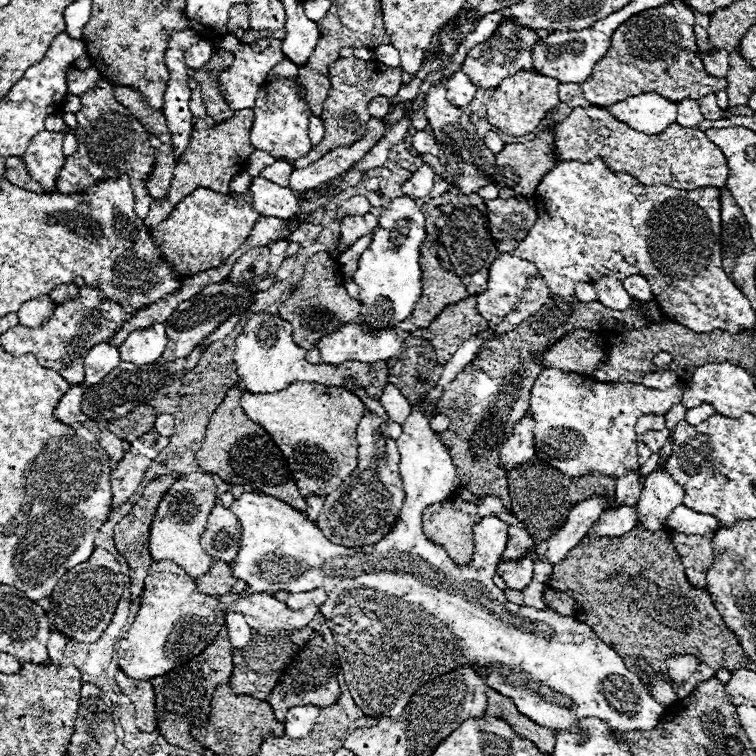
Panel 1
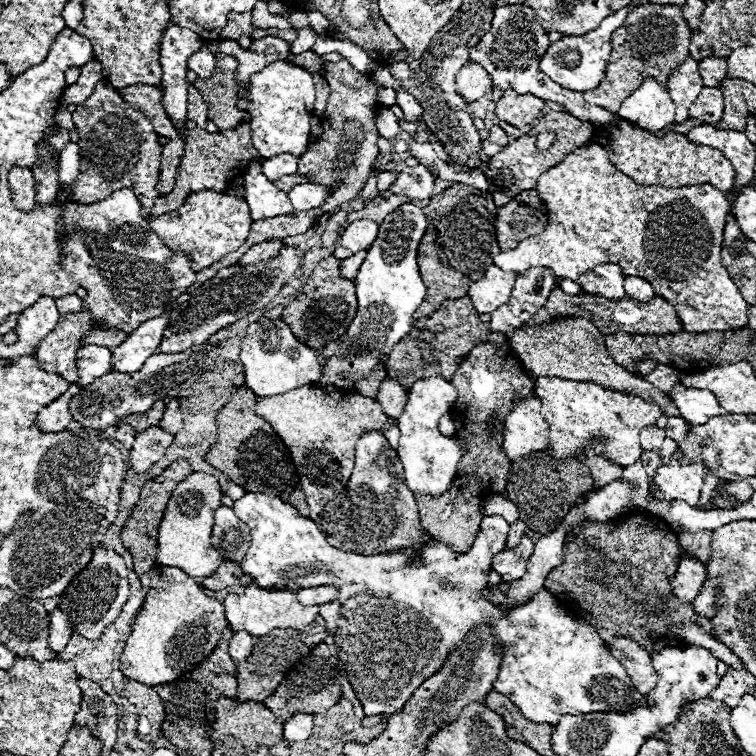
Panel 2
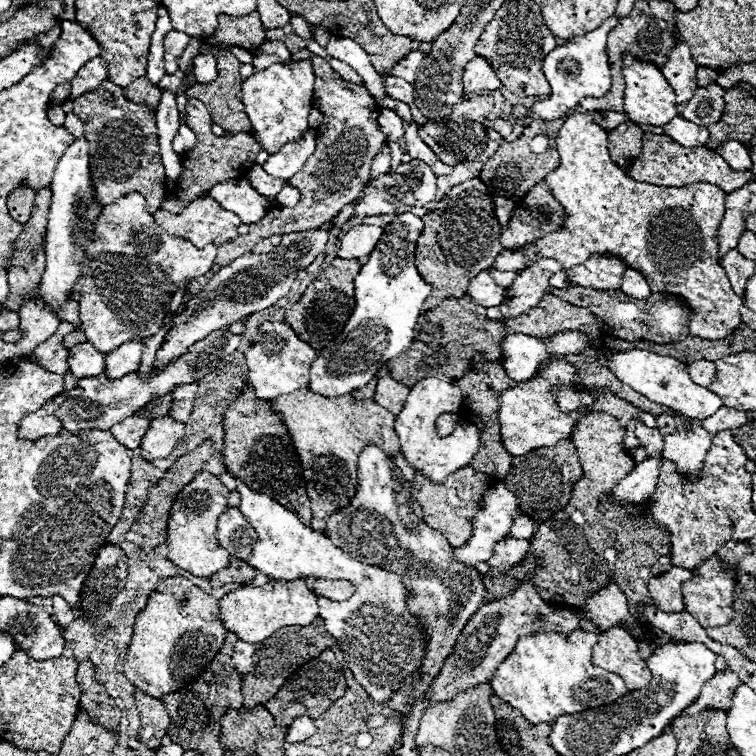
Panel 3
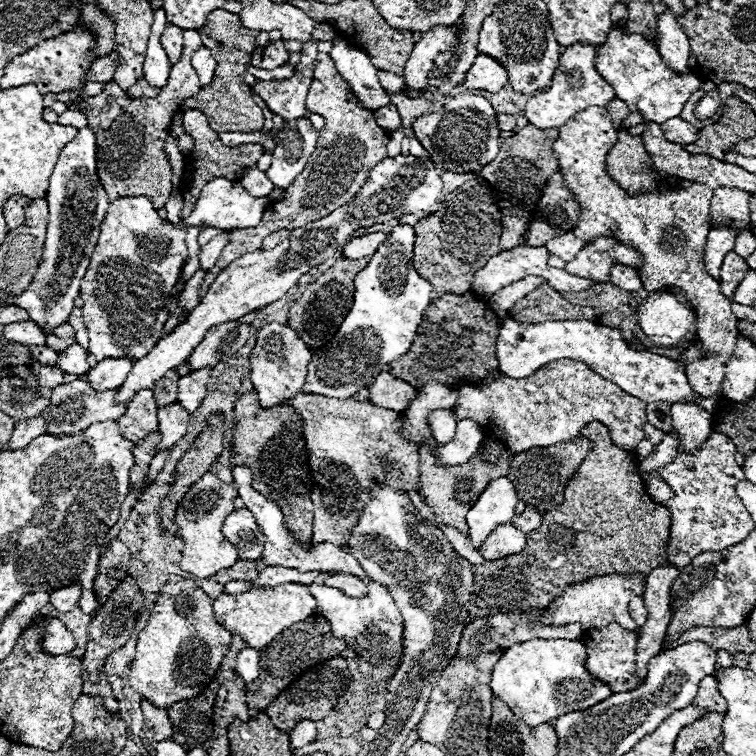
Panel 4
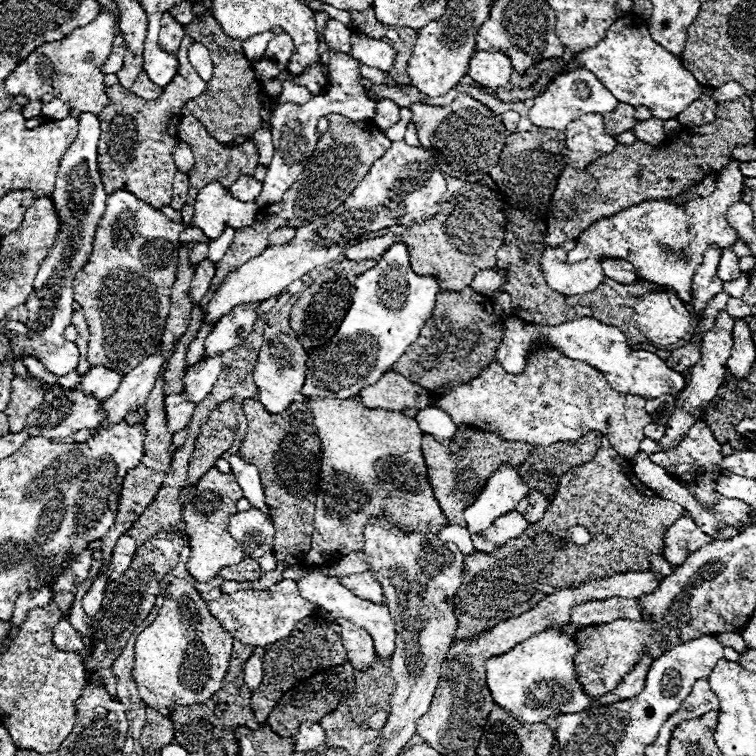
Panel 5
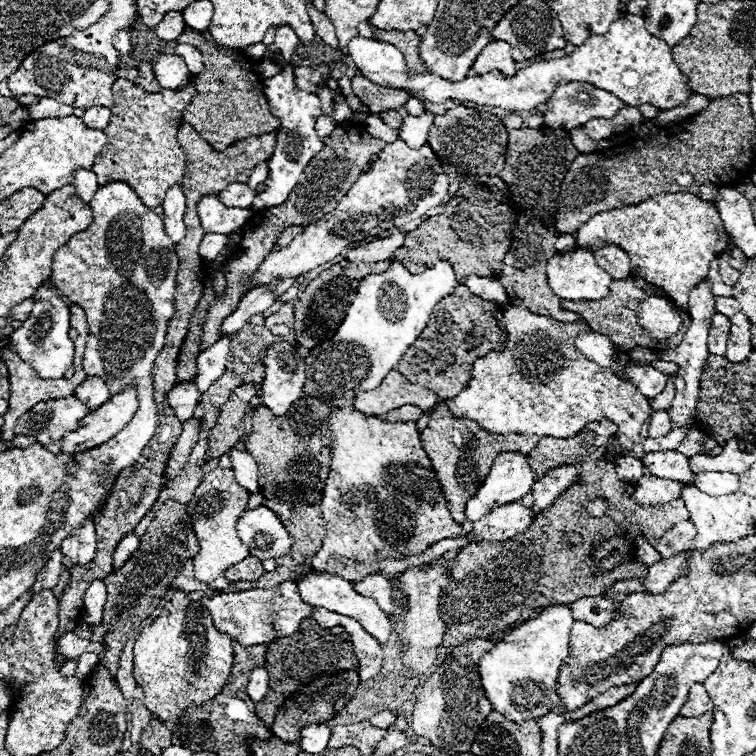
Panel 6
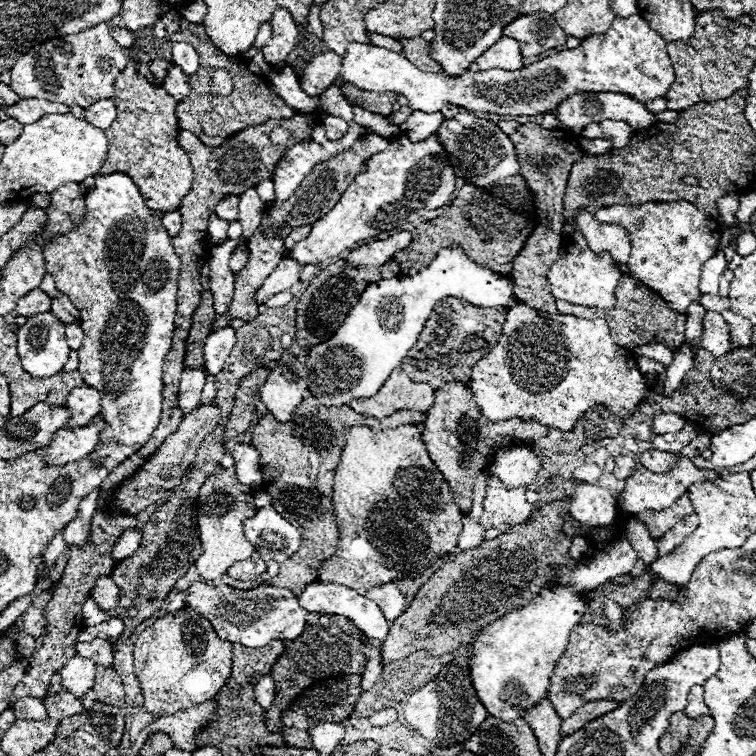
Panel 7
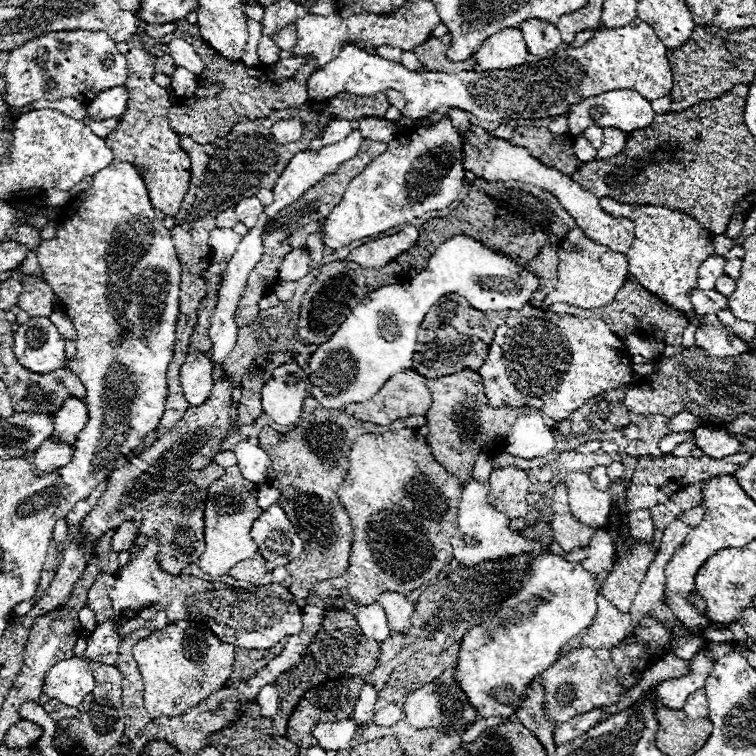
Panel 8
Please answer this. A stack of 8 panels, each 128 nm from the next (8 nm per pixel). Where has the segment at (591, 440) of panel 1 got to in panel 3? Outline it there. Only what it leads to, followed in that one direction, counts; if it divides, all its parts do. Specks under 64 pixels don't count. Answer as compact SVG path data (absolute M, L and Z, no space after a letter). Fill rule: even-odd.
M554 386L554 394L558 398L558 408L562 412L570 412L570 410L576 410L578 406L582 406L582 404L592 404L594 402L592 394L576 392L576 390L570 390L570 388L556 388ZM632 420L632 422L628 424L628 432L626 432L626 438L624 438L624 450L626 450L628 454L634 454L636 448L640 446L640 440L634 436L634 426L636 426L636 420Z

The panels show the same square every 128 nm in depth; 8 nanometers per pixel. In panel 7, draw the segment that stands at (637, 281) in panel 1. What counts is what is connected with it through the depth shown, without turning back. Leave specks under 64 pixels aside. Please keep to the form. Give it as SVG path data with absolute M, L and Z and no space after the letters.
M586 208L578 210L576 224L578 224L580 232L584 234L590 250L594 250L596 254L606 250L606 252L610 252L614 256L616 262L620 262L620 264L628 262L632 242L630 242L628 232L622 226L618 226L618 224L602 224Z

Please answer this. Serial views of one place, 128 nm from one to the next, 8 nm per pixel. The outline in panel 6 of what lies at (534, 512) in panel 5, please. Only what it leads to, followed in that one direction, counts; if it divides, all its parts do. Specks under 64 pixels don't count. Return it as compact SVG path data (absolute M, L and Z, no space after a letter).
M574 466L554 468L550 476L536 480L532 486L532 494L534 494L532 510L542 512L544 508L548 508L576 480L578 480L578 470Z

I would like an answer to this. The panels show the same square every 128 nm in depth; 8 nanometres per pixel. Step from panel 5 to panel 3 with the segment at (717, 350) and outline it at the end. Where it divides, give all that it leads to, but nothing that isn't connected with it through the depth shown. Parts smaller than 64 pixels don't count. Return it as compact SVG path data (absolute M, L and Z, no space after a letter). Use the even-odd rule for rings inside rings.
M576 112L564 118L564 124L556 136L556 150L560 156L560 166L546 176L546 184L558 202L566 210L566 220L558 232L546 234L542 240L534 242L540 256L558 260L564 270L584 264L590 254L612 254L626 260L628 268L638 270L652 292L668 292L686 300L692 316L688 330L692 336L706 340L722 340L730 336L740 326L740 306L742 298L730 290L724 268L720 266L716 252L716 230L724 214L724 192L714 184L688 184L682 188L664 188L654 184L642 184L628 178L618 166L612 164L608 156L608 132L596 124L592 112ZM699 360L688 366L688 374L700 386L710 388L710 382L714 382L714 378L716 378L716 366L713 366L713 362ZM684 414L674 416L676 432L664 436L662 456L686 472L690 478L698 478L702 460L712 444L712 434L702 428L698 418L686 418Z

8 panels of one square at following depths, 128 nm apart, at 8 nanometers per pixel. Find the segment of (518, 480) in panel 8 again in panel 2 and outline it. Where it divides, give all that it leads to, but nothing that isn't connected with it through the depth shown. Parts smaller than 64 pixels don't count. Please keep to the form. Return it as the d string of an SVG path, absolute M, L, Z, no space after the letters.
M524 535L518 546L504 548L492 558L492 570L496 570L504 582L518 580L526 572L526 564L528 558L532 556L532 550L534 550L534 542Z

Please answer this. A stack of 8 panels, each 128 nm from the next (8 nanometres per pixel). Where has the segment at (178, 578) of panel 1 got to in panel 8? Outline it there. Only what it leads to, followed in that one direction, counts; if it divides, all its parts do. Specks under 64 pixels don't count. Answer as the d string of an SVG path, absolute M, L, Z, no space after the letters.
M176 622L154 630L134 646L134 660L144 678L144 706L152 718L178 716L220 690L234 670L234 646L220 642L210 628Z

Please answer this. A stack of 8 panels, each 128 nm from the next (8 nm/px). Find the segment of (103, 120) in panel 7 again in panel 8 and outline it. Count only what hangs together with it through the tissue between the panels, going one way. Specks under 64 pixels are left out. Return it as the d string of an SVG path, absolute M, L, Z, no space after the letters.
M116 86L110 90L104 90L102 94L98 94L86 108L86 112L92 118L98 120L106 120L106 118L114 118L124 114L128 104L128 90L124 86Z

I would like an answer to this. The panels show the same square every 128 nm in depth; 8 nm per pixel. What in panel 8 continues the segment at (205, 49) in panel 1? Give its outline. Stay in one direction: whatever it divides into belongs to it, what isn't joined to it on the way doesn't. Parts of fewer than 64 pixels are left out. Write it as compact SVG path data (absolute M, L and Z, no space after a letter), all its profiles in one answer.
M176 38L168 44L168 48L170 48L170 56L174 58L176 66L182 66L192 74L200 74L204 70L204 64L202 64L200 56L194 52L192 44L188 44L186 40Z

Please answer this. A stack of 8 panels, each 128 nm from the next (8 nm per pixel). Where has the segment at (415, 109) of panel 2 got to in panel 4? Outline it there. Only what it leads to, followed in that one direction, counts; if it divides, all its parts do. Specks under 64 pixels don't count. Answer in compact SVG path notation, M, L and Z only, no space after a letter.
M378 70L378 80L382 82L382 88L386 88L388 92L396 92L396 94L400 94L402 88L406 86L402 76L392 74L392 72L386 72L386 70Z

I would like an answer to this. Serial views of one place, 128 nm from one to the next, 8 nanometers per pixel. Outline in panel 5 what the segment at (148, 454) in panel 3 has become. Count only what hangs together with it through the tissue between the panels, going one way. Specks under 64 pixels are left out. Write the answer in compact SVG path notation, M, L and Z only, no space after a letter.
M180 392L180 394L166 396L164 408L166 408L166 416L168 416L168 430L172 434L176 434L178 430L182 430L182 428L188 426L190 418L194 414L196 404L190 402L184 392Z

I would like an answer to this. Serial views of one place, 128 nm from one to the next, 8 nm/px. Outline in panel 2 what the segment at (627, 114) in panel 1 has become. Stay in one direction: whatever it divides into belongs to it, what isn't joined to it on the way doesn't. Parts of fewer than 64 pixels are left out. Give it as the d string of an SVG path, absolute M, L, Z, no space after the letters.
M644 78L644 82L622 102L616 114L642 130L656 132L674 122L674 102L666 88L654 78Z

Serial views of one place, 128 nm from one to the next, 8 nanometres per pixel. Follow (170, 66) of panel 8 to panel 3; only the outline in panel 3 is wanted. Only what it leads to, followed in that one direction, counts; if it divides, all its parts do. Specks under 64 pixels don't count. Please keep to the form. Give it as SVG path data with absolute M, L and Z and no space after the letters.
M136 78L130 86L124 88L124 96L132 102L144 102L150 108L156 108L160 102L160 88L154 86L148 78Z

